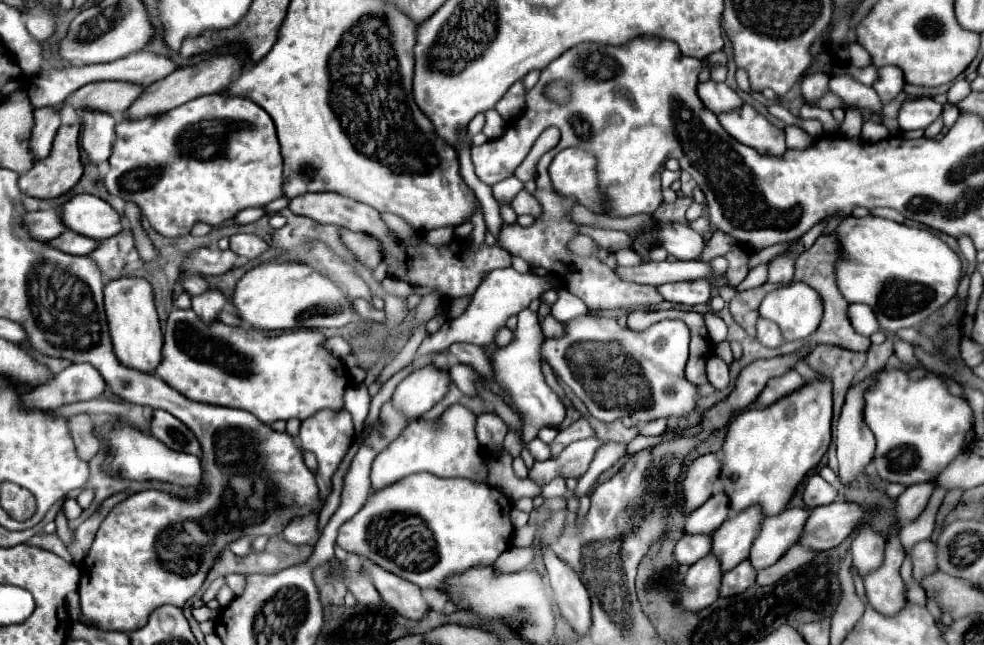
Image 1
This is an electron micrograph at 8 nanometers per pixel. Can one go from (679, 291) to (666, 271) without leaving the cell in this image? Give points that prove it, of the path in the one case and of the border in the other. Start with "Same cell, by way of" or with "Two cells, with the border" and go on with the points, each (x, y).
Two cells, with the border (658, 287), (662, 286), (662, 284), (669, 284), (674, 282), (693, 282), (696, 280), (707, 280), (713, 286), (713, 288)

